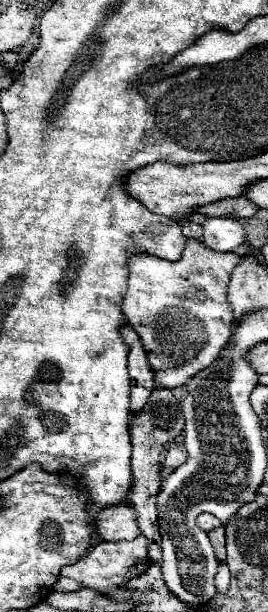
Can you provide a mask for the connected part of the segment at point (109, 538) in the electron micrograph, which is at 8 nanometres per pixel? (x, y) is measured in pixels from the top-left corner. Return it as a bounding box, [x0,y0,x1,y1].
[95,504,139,542]

